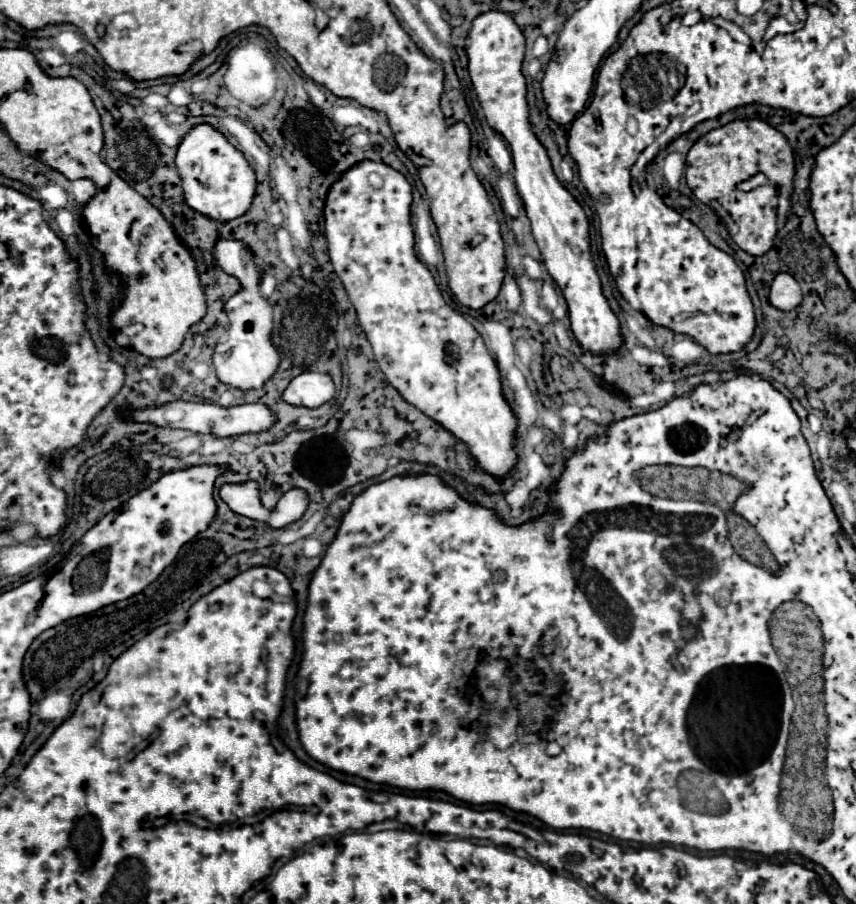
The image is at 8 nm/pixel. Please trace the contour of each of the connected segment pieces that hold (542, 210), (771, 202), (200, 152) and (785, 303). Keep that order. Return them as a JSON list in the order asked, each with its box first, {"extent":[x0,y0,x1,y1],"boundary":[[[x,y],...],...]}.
[{"extent":[468,10,622,354],"boundary":[[[490,10],[474,20],[468,46],[468,72],[488,124],[498,134],[502,134],[512,148],[516,168],[514,174],[516,188],[524,202],[526,214],[532,222],[534,240],[542,252],[550,276],[554,278],[554,282],[558,284],[568,302],[570,322],[576,340],[580,342],[582,348],[590,350],[592,354],[610,354],[622,344],[618,332],[620,324],[616,314],[610,310],[608,300],[602,294],[600,278],[592,262],[588,218],[582,206],[554,176],[546,148],[538,142],[538,138],[530,128],[526,104],[526,80],[520,72],[522,60],[524,60],[524,36],[508,14]]]},{"extent":[685,120,794,254],"boundary":[[[734,120],[726,126],[720,126],[708,134],[704,134],[688,152],[685,159],[686,165],[686,182],[690,186],[690,190],[694,192],[696,198],[700,198],[704,204],[709,204],[712,200],[718,200],[728,214],[732,216],[732,220],[738,224],[738,234],[732,236],[732,240],[746,250],[748,254],[766,254],[772,248],[774,236],[778,232],[778,224],[776,224],[776,190],[772,186],[766,188],[756,188],[752,192],[738,192],[736,184],[756,176],[758,172],[766,174],[772,182],[778,184],[790,184],[792,176],[794,176],[794,156],[792,156],[792,148],[788,146],[788,140],[784,138],[784,134],[780,134],[776,128],[772,128],[768,122],[764,120]]]},{"extent":[176,124,256,224],"boundary":[[[200,124],[184,136],[182,144],[178,146],[176,167],[184,178],[186,204],[206,218],[224,224],[228,222],[228,218],[240,218],[250,208],[256,193],[255,172],[242,152],[238,152],[210,124]]]},{"extent":[770,274,802,310],"boundary":[[[777,274],[770,290],[770,302],[780,310],[794,310],[802,302],[800,284],[790,274]]]}]

